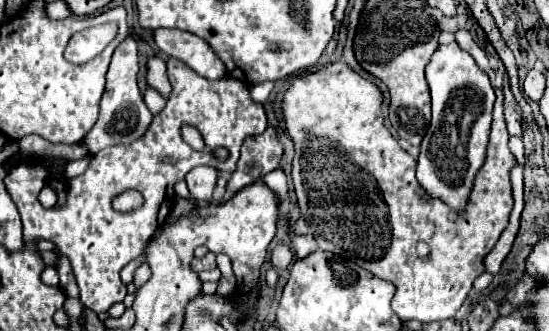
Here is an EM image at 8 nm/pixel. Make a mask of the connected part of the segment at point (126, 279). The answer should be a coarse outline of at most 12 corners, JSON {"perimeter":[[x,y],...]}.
{"perimeter":[[147,253],[133,259],[123,271],[121,279],[125,285],[133,281],[137,271],[145,261]]}

